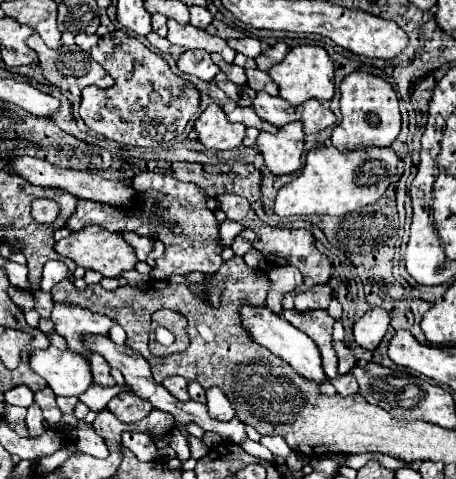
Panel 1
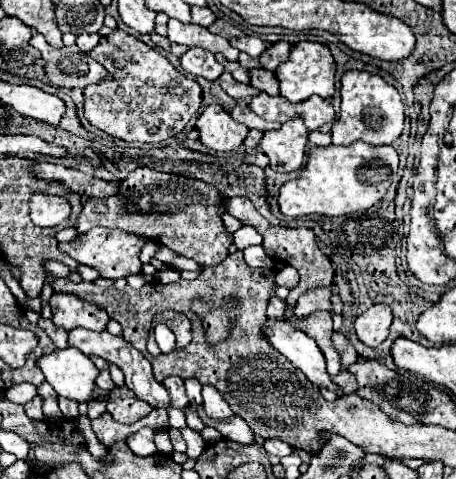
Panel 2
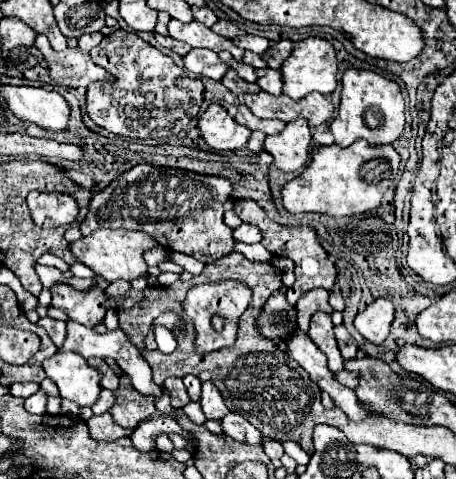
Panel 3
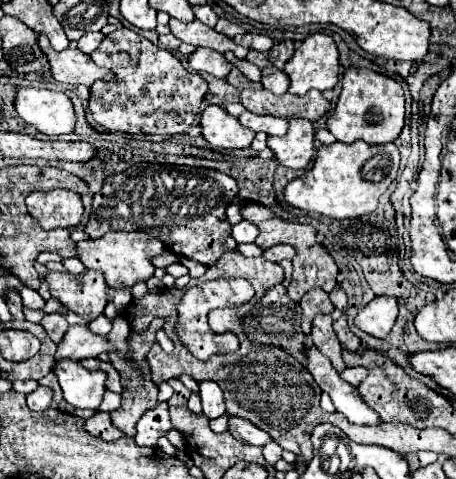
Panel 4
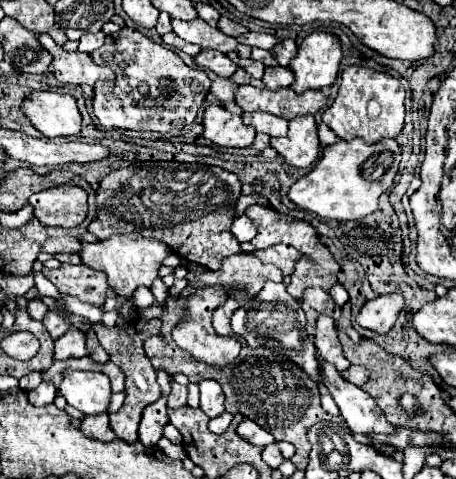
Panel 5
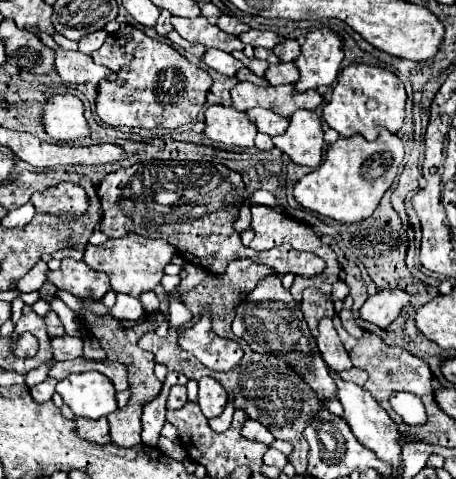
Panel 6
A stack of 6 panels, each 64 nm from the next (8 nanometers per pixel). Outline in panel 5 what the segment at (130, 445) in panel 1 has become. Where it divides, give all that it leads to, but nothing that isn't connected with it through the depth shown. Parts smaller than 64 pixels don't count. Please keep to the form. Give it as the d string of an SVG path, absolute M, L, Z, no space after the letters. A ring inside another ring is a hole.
M160 396L156 402L148 404L142 412L138 438L144 446L156 446L156 442L162 438L162 430L169 423L166 414L166 396Z

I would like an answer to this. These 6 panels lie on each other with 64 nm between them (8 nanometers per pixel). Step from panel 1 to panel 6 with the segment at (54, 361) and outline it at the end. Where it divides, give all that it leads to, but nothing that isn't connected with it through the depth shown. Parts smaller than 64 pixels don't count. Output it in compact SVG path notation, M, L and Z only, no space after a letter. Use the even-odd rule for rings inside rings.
M100 372L70 374L58 382L56 392L72 408L76 416L98 420L118 410L116 390L112 382Z

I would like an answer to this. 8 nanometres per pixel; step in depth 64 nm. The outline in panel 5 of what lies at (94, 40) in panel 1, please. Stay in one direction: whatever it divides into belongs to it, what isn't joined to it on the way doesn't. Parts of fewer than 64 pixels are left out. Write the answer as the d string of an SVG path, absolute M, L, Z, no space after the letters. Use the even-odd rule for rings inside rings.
M102 30L96 32L96 34L84 34L84 36L80 38L78 50L80 50L80 52L86 52L86 54L92 54L94 50L98 50L98 48L104 44L104 40L106 40L106 34L104 34Z

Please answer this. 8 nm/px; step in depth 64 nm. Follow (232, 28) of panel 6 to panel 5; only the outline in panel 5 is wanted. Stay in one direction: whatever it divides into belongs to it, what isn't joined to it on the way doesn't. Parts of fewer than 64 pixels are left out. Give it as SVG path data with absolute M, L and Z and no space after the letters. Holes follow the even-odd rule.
M222 16L222 18L220 18L218 28L220 28L224 34L228 34L228 36L238 36L238 34L244 34L244 32L248 30L246 26L242 26L242 24L238 24L238 22L234 22L234 20L230 20L230 18L226 18L226 16Z

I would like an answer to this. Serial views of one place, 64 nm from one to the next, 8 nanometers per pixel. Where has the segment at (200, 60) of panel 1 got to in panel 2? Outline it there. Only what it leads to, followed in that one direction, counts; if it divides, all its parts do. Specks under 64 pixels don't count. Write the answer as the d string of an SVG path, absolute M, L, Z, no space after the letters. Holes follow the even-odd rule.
M190 48L182 58L182 68L192 76L202 76L208 80L218 80L224 72L224 66L214 58L212 52L202 48Z

